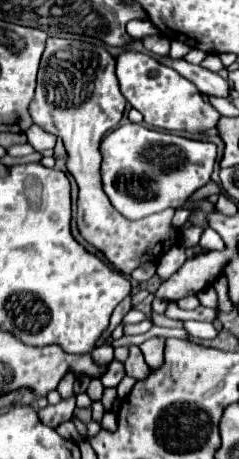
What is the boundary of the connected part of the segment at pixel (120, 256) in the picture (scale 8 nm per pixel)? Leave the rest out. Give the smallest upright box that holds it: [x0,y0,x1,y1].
[28,38,180,276]

